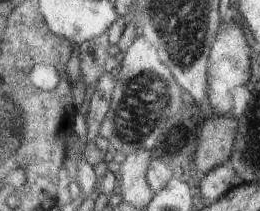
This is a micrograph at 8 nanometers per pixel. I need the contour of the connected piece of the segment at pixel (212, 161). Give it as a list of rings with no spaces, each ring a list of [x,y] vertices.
[[[223,115],[217,119],[207,119],[199,133],[199,147],[195,153],[195,165],[199,176],[205,175],[230,159],[234,152],[234,142],[238,136],[237,119]]]

